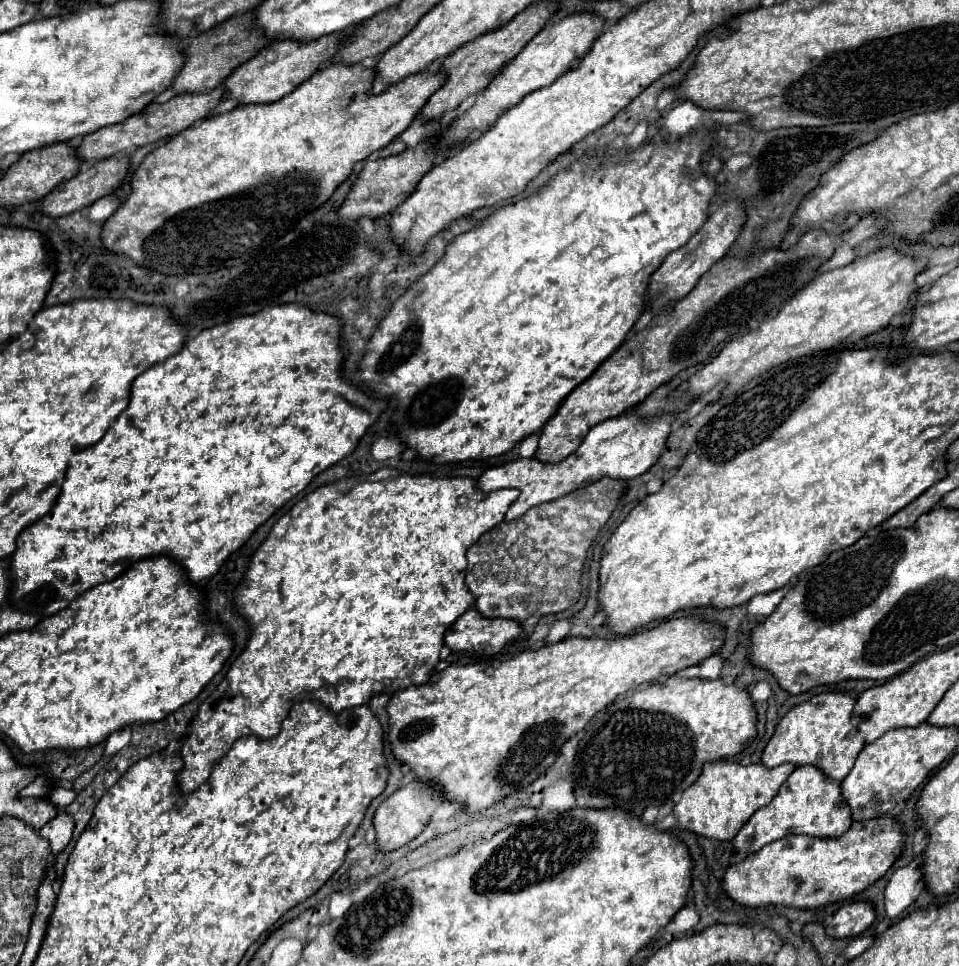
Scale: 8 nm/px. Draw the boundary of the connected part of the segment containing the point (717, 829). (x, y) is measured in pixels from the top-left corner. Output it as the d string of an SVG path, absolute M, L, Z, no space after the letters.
M716 761L704 765L702 775L682 793L682 799L674 805L676 825L682 831L692 831L700 837L714 841L732 841L740 827L750 819L754 811L768 805L778 793L780 785L794 771L794 765L780 765L776 769L766 769L760 763L738 765L730 761Z

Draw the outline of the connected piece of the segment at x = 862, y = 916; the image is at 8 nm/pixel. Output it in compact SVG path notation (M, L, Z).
M850 901L844 903L826 925L828 937L856 937L866 931L874 921L874 907L868 901Z

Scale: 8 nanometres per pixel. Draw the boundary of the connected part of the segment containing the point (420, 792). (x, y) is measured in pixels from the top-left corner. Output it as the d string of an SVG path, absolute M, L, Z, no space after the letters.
M412 781L406 787L392 793L386 801L380 803L380 807L374 813L374 829L376 829L376 847L378 851L394 851L404 847L408 841L412 841L416 835L422 833L424 823L430 819L430 815L440 805L440 793L432 789L432 785L420 785L420 781Z

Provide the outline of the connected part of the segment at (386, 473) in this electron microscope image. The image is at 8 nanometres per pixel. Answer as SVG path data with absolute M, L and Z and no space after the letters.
M378 469L372 475L362 477L350 477L342 479L324 487L318 487L316 491L308 493L304 499L300 499L286 515L278 519L278 523L272 527L270 535L250 559L246 573L242 577L242 583L234 589L234 607L238 613L252 625L252 633L248 637L248 643L244 651L238 655L238 659L228 669L226 677L218 685L218 689L198 707L198 713L194 715L190 723L190 731L186 735L186 741L180 749L180 757L184 761L182 771L176 775L176 785L182 793L192 793L208 781L214 763L218 763L234 745L236 739L240 739L246 733L252 733L260 739L272 739L280 733L280 723L288 715L290 707L298 701L318 701L324 707L328 707L332 713L340 713L348 707L358 707L370 701L376 693L396 693L410 685L420 685L430 679L434 663L438 663L440 649L444 645L444 631L468 609L472 607L472 595L468 593L464 585L464 571L466 571L466 549L478 541L482 533L502 523L504 513L508 511L510 503L518 497L516 489L502 489L494 493L482 493L476 489L472 479L432 479L424 475L404 475L396 469Z

